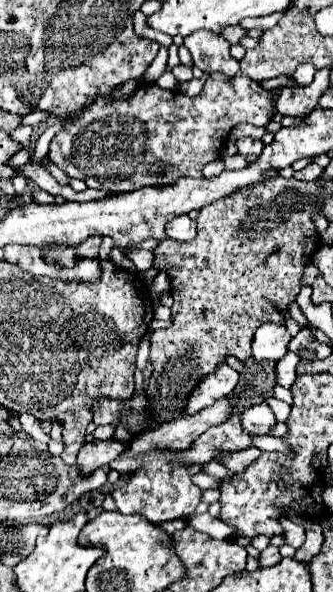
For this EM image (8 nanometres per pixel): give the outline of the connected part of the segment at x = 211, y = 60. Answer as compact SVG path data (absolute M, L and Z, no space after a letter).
M196 31L184 39L184 45L192 55L194 67L202 69L204 73L220 71L232 79L240 71L238 61L230 55L230 43L222 35Z

